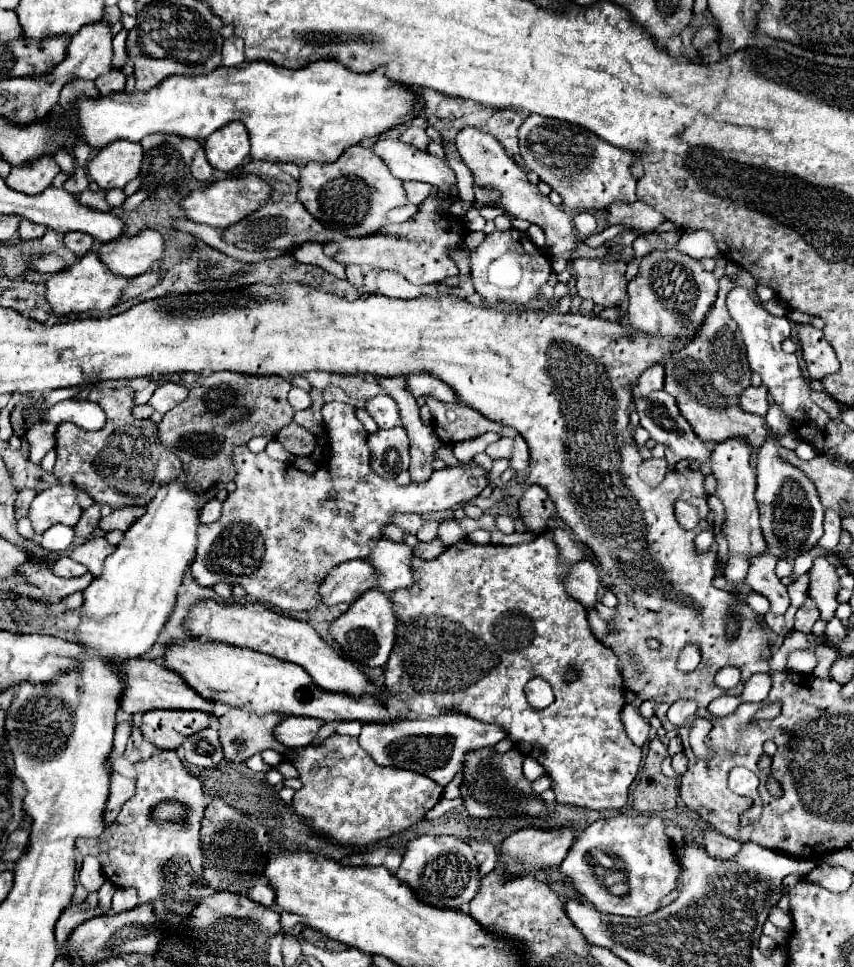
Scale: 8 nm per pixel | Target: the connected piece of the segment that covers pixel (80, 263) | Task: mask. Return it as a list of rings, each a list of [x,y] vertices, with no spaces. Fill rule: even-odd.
[[[90,251],[88,255],[78,259],[68,269],[52,275],[44,285],[46,285],[44,299],[48,301],[52,313],[56,317],[66,317],[70,313],[86,313],[86,311],[92,311],[92,309],[98,309],[98,311],[112,309],[116,305],[116,301],[120,299],[122,289],[128,285],[128,279],[112,275],[102,265],[100,257],[94,251]]]

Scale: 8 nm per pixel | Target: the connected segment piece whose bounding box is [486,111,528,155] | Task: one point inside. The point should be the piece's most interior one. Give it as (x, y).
(503, 125)

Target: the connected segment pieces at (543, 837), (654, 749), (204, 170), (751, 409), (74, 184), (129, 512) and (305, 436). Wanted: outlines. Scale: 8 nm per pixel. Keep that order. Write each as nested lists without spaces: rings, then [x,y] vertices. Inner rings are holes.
[[[524,827],[504,839],[498,847],[498,861],[506,867],[508,873],[538,873],[540,869],[554,869],[562,863],[566,857],[570,845],[574,843],[576,829],[572,827],[556,827],[556,829],[536,829],[536,827]]]
[[[660,739],[650,741],[650,749],[640,773],[640,781],[634,789],[632,807],[638,813],[654,813],[674,809],[678,801],[678,781],[666,777],[660,769],[660,763],[668,755]]]
[[[198,149],[198,153],[194,153],[194,161],[192,161],[192,167],[190,167],[192,175],[198,179],[198,181],[208,181],[214,173],[212,165],[206,161],[206,155],[204,155],[204,149]]]
[[[766,385],[748,387],[740,397],[740,407],[748,413],[766,415],[766,409],[768,409],[768,389],[766,389]]]
[[[76,167],[74,175],[64,183],[64,189],[72,195],[80,195],[82,191],[88,189],[88,175],[86,175],[86,169],[84,167]]]
[[[122,507],[122,509],[116,509],[108,517],[100,519],[100,529],[102,531],[114,531],[114,529],[126,531],[134,521],[138,521],[138,517],[142,517],[144,511],[146,511],[144,507]]]
[[[296,423],[284,427],[284,429],[278,433],[276,439],[278,439],[278,441],[284,445],[284,449],[288,449],[292,455],[302,455],[302,457],[304,457],[304,455],[312,455],[312,451],[314,451],[316,445],[318,445],[316,437],[314,437],[308,429],[300,427],[300,425],[296,425]]]

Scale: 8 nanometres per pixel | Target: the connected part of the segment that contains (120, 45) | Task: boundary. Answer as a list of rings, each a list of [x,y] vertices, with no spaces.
[[[122,29],[116,37],[114,37],[114,57],[112,57],[112,69],[122,69],[128,61],[128,55],[126,55],[126,37],[128,37],[128,31]]]

